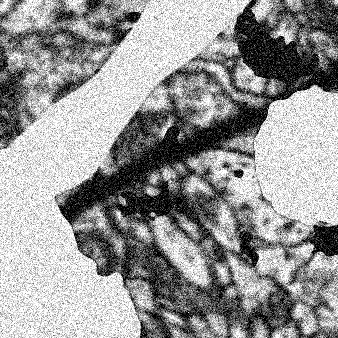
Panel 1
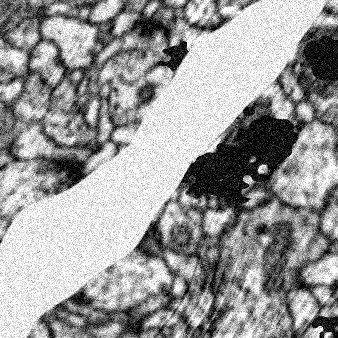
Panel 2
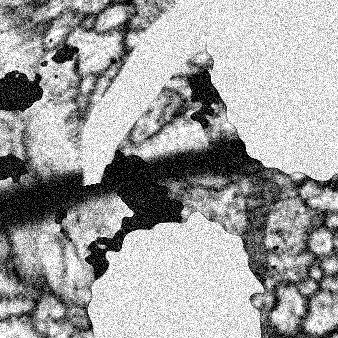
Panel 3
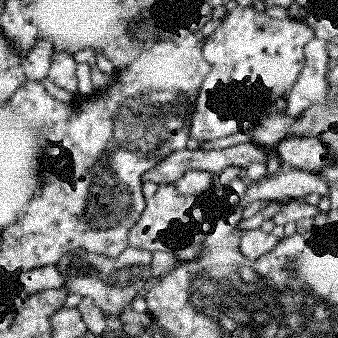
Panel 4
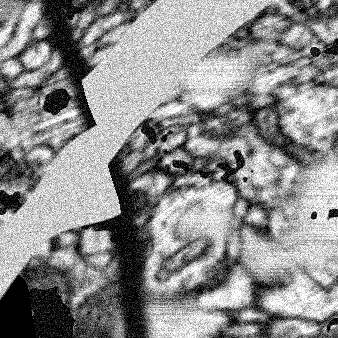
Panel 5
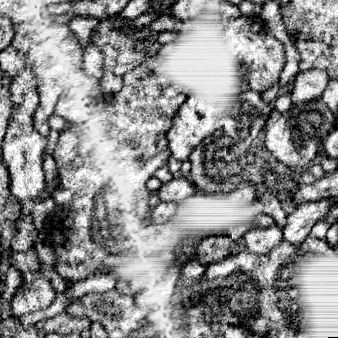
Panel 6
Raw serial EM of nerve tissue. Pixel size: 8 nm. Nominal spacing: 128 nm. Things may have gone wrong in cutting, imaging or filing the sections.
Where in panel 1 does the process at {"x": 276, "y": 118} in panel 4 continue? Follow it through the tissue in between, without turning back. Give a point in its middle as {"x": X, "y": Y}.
{"x": 202, "y": 203}

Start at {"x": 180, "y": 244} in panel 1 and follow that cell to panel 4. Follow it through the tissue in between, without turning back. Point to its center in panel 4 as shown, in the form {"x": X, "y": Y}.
{"x": 297, "y": 184}

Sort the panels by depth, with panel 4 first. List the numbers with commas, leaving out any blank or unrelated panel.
4, 1, 6, 5, 2, 3

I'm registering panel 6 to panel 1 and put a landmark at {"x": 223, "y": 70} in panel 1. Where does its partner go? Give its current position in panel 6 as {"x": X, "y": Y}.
{"x": 60, "y": 126}

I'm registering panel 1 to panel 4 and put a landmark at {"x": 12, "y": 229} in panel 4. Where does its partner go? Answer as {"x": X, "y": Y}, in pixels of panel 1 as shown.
{"x": 28, "y": 18}

